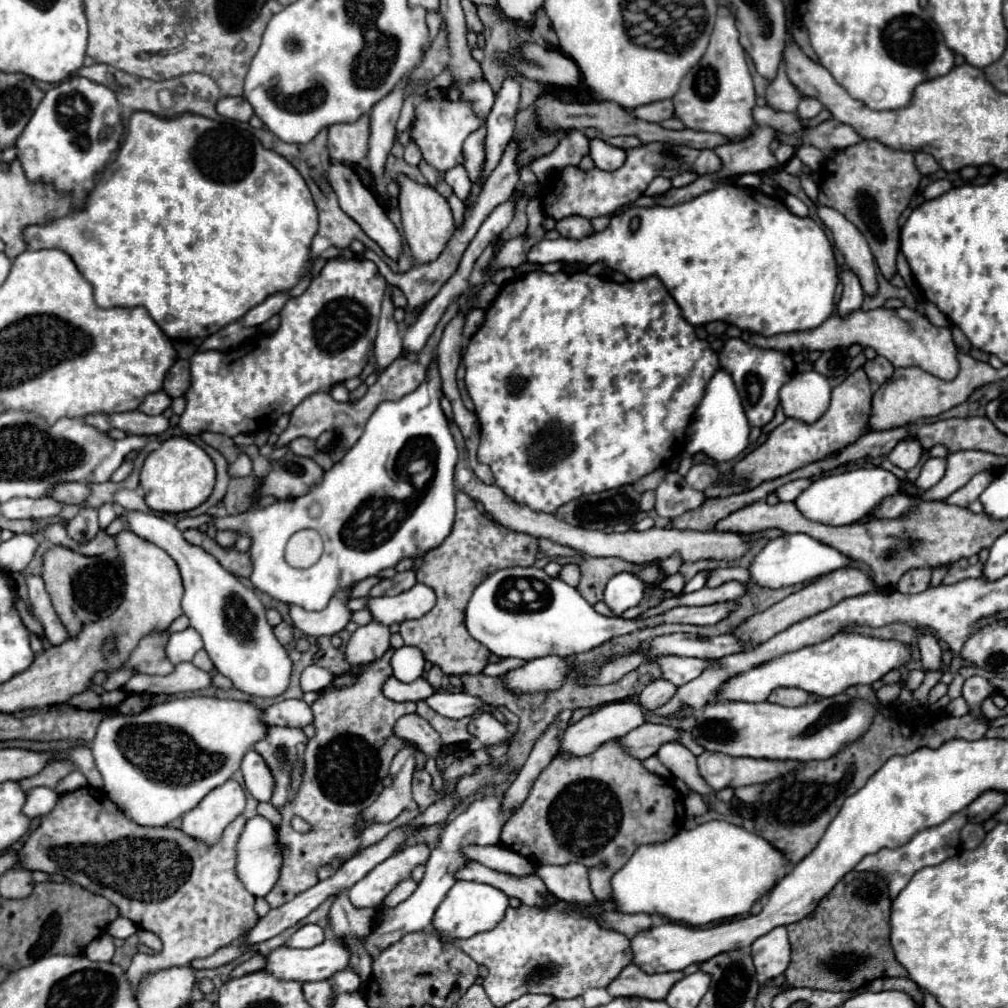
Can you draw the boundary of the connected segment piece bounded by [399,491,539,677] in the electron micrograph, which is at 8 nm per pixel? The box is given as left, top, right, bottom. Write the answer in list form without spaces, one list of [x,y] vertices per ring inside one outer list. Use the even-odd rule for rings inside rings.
[[[459,491],[455,499],[457,515],[451,535],[439,547],[427,551],[423,555],[423,563],[415,569],[417,581],[429,585],[437,593],[437,605],[421,619],[403,621],[399,633],[405,645],[419,647],[425,659],[437,665],[445,675],[461,677],[481,673],[489,657],[489,651],[481,643],[477,643],[463,625],[463,613],[473,589],[493,571],[515,565],[521,567],[533,565],[539,551],[539,539],[527,533],[501,529],[501,525],[483,517],[475,501],[463,491]]]

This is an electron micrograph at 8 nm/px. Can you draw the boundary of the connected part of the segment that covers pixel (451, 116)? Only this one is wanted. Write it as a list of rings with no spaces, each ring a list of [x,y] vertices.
[[[419,97],[415,101],[415,117],[411,121],[411,141],[417,143],[421,149],[423,159],[441,173],[447,173],[455,165],[465,161],[463,155],[463,141],[481,127],[483,119],[473,115],[473,103],[467,99],[451,101],[447,97]]]

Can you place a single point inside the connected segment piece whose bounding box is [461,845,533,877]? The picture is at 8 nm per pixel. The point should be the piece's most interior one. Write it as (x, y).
(499, 858)

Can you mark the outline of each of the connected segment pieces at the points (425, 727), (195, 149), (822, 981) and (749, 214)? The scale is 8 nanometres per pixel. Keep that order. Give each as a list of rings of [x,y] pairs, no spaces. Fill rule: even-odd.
[[[417,713],[403,715],[395,725],[395,735],[407,739],[411,745],[415,745],[421,753],[429,757],[437,757],[441,751],[441,737]]]
[[[137,111],[131,115],[125,143],[117,153],[115,163],[99,177],[93,191],[87,197],[83,211],[73,211],[63,219],[55,219],[47,225],[31,225],[25,229],[25,241],[29,249],[61,249],[65,251],[79,273],[93,285],[95,303],[99,307],[145,307],[151,319],[161,327],[161,331],[171,340],[192,340],[195,337],[209,337],[221,327],[239,321],[249,309],[263,303],[267,297],[283,291],[291,291],[301,277],[307,273],[307,263],[311,259],[311,239],[317,233],[317,209],[313,197],[301,179],[299,171],[279,153],[265,149],[259,139],[237,131],[231,125],[211,121],[201,115],[181,115],[177,119],[161,119],[153,113]]]
[[[857,871],[847,873],[837,883],[837,887],[823,897],[811,915],[787,927],[789,941],[793,943],[793,959],[785,971],[785,985],[851,991],[861,989],[865,983],[879,977],[907,977],[905,967],[895,959],[895,953],[891,949],[889,905],[891,897],[887,893],[885,881],[879,875]],[[857,875],[865,875],[865,879],[859,879]]]
[[[737,185],[715,187],[673,207],[629,207],[621,215],[613,215],[605,231],[587,235],[585,239],[543,239],[527,253],[527,261],[539,265],[553,261],[583,265],[605,263],[631,281],[659,277],[691,325],[725,321],[757,335],[811,331],[819,327],[833,315],[835,289],[839,283],[835,253],[821,225],[809,217],[793,215],[783,201],[765,197],[759,189]]]

